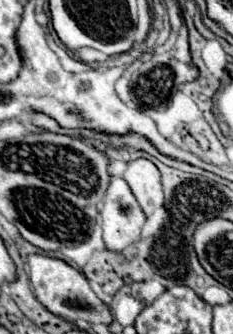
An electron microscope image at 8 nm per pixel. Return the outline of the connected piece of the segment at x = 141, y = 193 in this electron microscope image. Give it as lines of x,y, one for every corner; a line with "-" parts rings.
139,158
127,164
125,180
135,194
141,210
145,216
153,214
155,208
163,206
163,188
161,188
161,174
151,160

